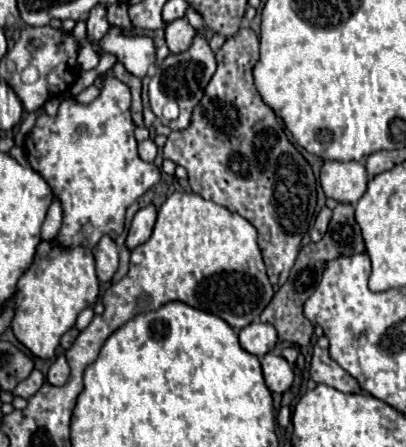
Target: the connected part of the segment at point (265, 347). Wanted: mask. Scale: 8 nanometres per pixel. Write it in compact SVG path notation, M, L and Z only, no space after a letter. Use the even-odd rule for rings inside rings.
M250 323L244 329L240 329L238 337L240 337L242 349L246 349L256 357L264 357L278 343L276 329L270 323Z

